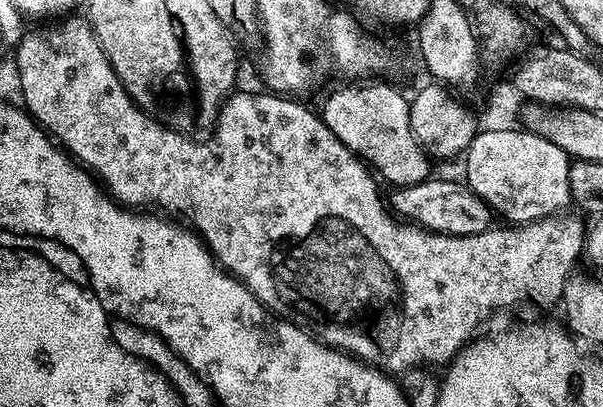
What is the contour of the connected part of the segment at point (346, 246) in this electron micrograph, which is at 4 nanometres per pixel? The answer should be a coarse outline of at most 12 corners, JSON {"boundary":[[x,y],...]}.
{"boundary":[[85,19],[16,47],[119,205],[387,374],[561,301],[587,225],[430,234],[321,115],[143,112]]}

